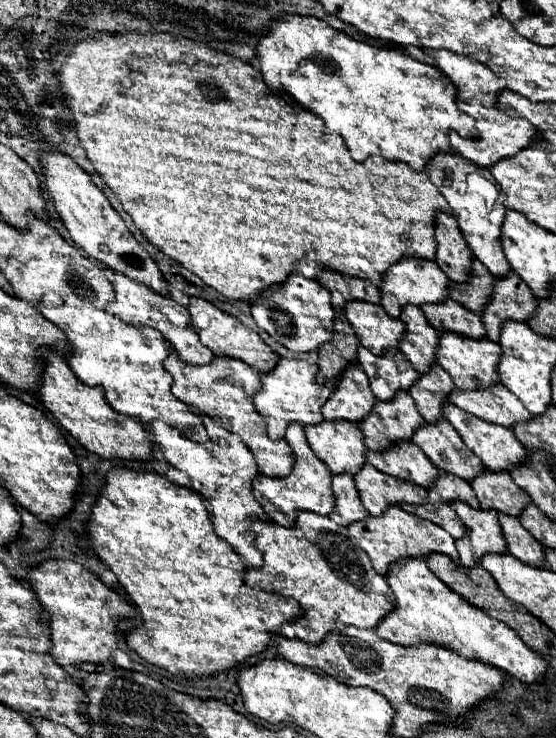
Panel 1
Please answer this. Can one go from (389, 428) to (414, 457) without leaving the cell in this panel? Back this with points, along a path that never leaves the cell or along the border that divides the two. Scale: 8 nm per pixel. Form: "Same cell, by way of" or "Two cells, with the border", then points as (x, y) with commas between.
Two cells, with the border (369, 450), (375, 452), (387, 452), (393, 447), (400, 446), (402, 443), (411, 443), (412, 441)

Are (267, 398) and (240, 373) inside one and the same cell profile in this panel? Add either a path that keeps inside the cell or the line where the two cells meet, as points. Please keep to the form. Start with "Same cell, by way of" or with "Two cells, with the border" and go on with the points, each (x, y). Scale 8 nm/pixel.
Two cells, with the border (259, 374), (262, 390), (254, 395), (254, 407), (266, 420), (267, 436), (272, 441), (284, 441)

